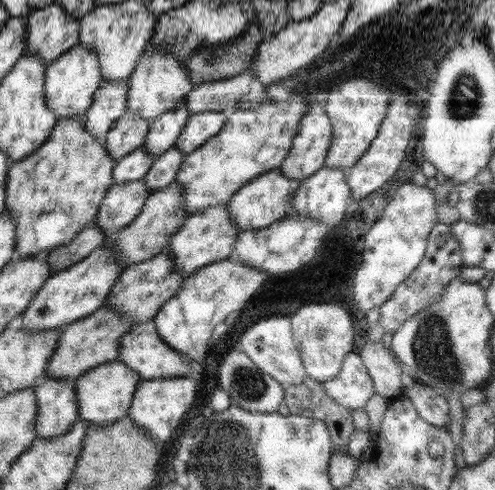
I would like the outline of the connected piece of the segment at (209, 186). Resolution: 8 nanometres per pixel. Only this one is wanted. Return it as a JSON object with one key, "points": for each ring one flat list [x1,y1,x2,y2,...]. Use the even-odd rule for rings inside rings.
{"points":[[292,94,284,102,274,102,274,104,272,102,262,102,255,106,239,105,236,109,230,111,224,128,218,134,208,138,196,150,184,155,180,168,176,173,175,182,179,182,183,186,185,210,192,215,195,212,206,210,209,206,226,203,241,186,247,184,254,177,279,168,292,148,292,140,294,140,300,119,307,113,308,103,306,101,306,96]]}

